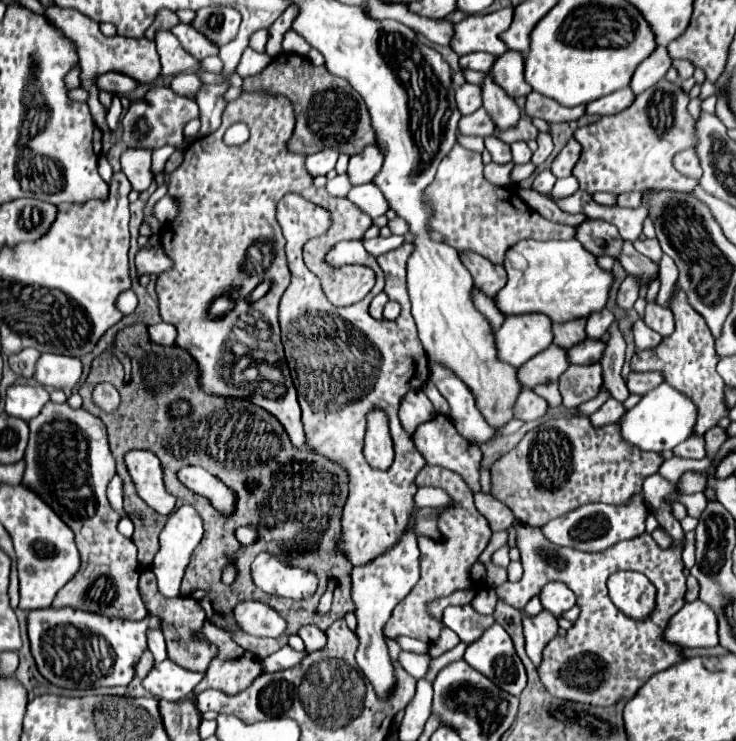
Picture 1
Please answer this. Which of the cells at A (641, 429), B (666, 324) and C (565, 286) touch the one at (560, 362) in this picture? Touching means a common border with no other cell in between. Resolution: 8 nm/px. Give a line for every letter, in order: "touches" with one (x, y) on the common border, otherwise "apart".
A: apart
B: apart
C: apart

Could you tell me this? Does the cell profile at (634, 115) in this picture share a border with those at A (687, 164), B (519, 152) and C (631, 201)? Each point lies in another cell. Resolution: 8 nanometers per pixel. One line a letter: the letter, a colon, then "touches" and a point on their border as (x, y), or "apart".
A: touches (680, 171)
B: apart
C: touches (630, 191)

